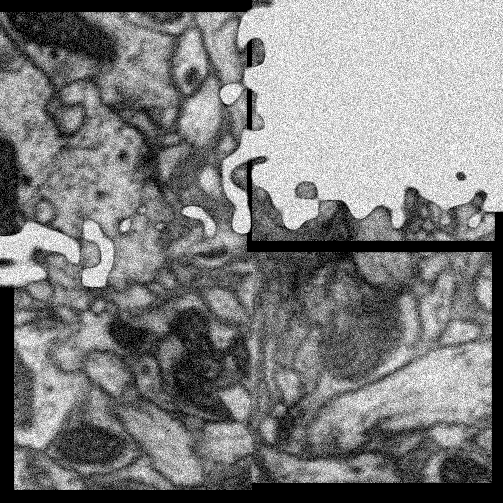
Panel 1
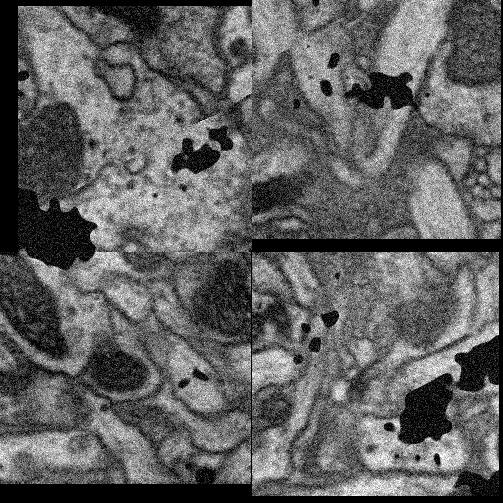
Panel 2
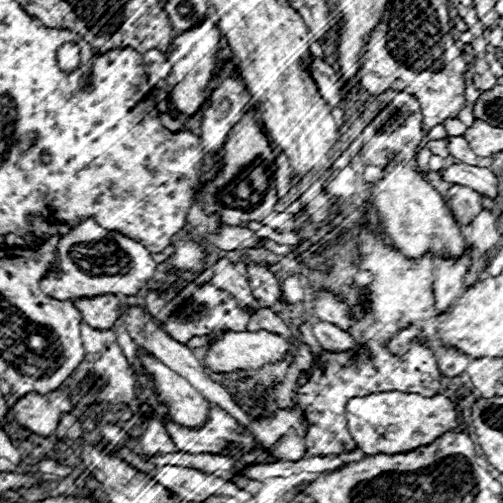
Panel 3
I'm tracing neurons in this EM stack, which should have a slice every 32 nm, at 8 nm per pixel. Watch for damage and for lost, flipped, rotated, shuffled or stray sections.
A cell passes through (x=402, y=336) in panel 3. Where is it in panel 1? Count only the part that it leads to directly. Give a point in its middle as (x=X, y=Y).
(x=458, y=384)

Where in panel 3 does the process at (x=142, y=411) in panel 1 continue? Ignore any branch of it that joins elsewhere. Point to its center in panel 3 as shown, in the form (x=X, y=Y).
(x=189, y=408)

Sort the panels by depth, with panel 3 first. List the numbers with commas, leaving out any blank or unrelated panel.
3, 2, 1

